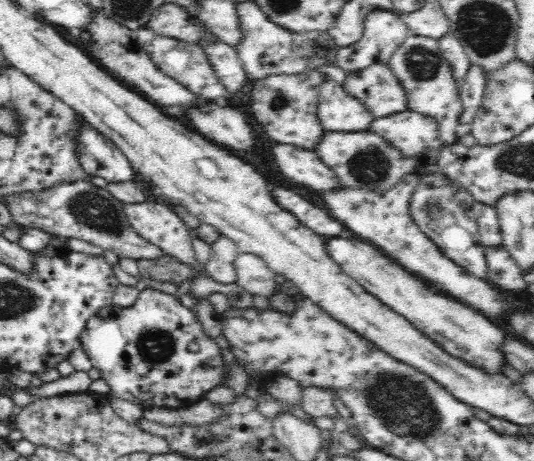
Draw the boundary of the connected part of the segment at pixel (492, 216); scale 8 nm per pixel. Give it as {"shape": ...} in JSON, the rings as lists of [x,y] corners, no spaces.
{"shape":[[[473,202],[471,211],[478,225],[480,242],[489,247],[499,248],[503,245],[501,228],[498,220],[497,208],[483,202]]]}

